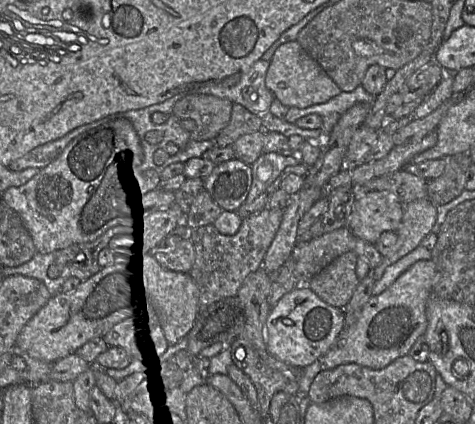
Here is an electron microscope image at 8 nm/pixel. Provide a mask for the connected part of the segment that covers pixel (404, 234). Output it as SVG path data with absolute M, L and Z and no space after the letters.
M428 199L416 200L406 204L403 204L403 216L401 224L396 231L397 243L394 251L387 257L383 257L381 263L373 268L374 280L379 280L385 269L398 261L400 258L414 250L420 245L421 240L431 232L433 225L435 224L437 216L436 206L432 204Z

